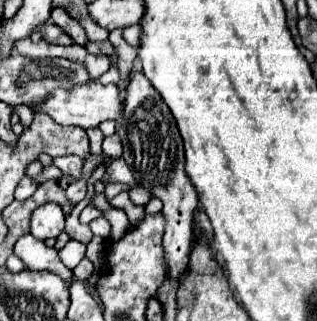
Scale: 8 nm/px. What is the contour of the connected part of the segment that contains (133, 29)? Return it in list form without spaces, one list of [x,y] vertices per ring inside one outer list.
[[[130,25],[122,31],[122,37],[126,39],[128,45],[132,47],[138,47],[138,39],[140,39],[140,25]]]

